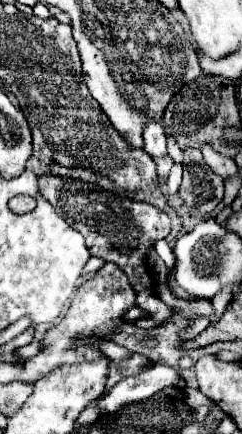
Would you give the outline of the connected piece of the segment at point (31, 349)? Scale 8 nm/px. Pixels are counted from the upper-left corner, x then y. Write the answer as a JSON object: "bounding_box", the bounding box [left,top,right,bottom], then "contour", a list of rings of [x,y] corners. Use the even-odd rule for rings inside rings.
{"bounding_box":[16,341,42,359],"contour":[[[32,341],[32,343],[24,345],[24,347],[20,347],[20,349],[16,351],[16,355],[20,355],[20,357],[28,359],[28,357],[34,357],[34,355],[38,355],[40,351],[42,351],[42,343],[40,343],[40,341]]]}

